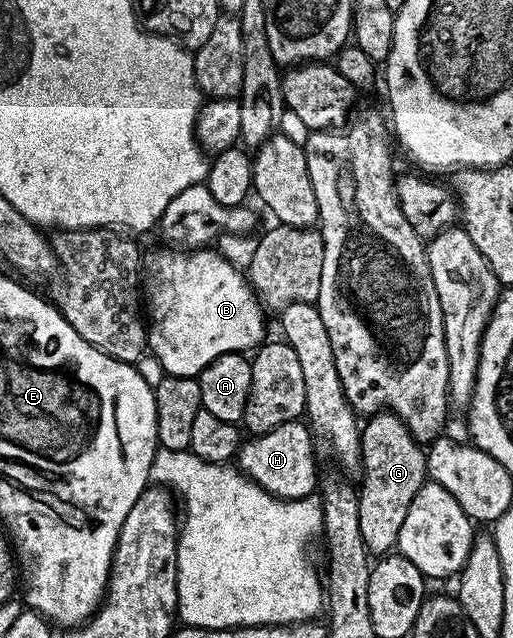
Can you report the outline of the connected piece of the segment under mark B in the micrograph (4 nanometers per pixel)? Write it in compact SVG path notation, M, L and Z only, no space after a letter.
M162 249L146 252L141 267L141 291L149 316L147 346L155 354L154 362L164 372L177 377L197 377L212 361L222 355L247 353L264 342L263 314L265 308L251 290L242 270L227 263L215 249Z

